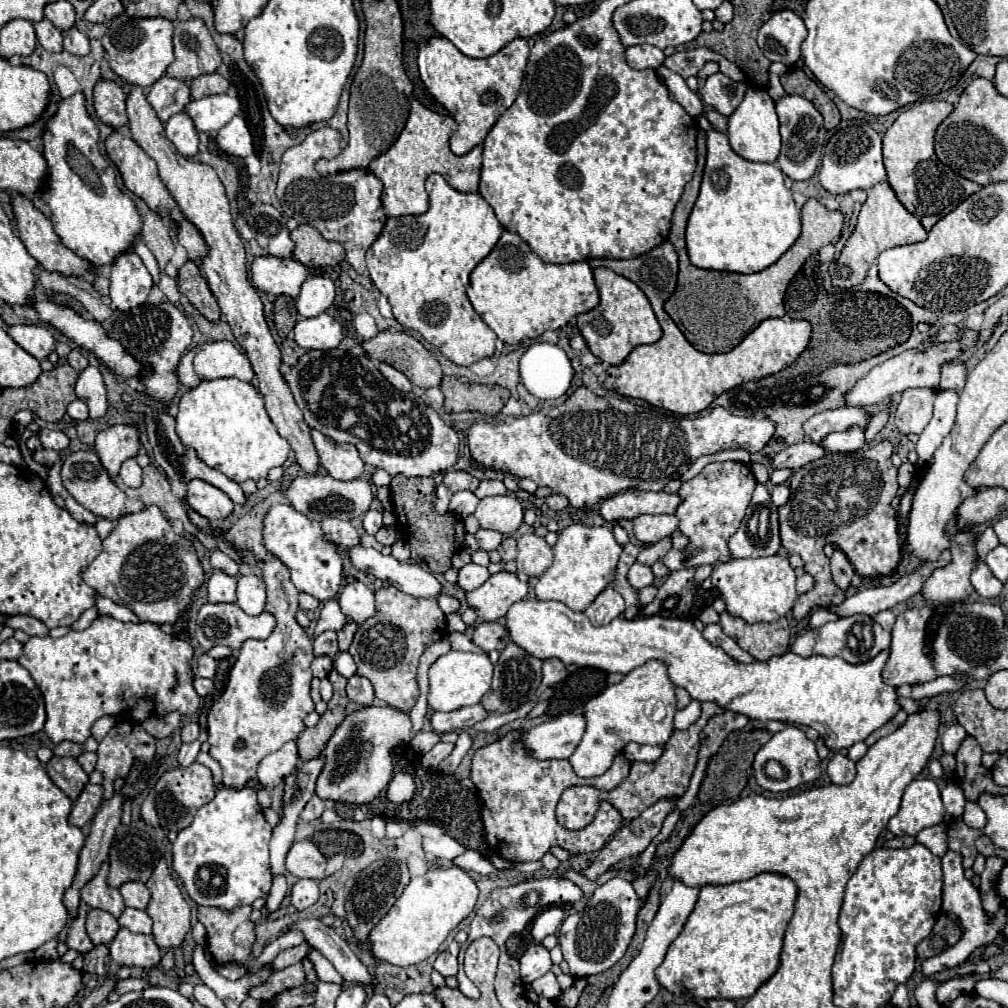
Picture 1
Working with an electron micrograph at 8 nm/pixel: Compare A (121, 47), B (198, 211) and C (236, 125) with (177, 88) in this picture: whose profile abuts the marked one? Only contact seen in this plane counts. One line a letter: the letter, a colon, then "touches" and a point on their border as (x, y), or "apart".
A: touches (156, 81)
B: touches (152, 107)
C: apart

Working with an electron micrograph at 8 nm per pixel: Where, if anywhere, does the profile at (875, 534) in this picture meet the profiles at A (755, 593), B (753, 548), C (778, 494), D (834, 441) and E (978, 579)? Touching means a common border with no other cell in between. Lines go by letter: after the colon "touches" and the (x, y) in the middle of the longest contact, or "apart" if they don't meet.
A: touches (795, 602)
B: touches (779, 529)
C: touches (789, 495)
D: touches (847, 452)
E: apart

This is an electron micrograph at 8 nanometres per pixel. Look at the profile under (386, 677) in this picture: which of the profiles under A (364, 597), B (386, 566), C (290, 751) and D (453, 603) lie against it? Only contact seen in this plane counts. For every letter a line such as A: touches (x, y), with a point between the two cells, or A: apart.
A: touches (375, 609)
B: touches (411, 594)
C: apart
D: touches (440, 606)

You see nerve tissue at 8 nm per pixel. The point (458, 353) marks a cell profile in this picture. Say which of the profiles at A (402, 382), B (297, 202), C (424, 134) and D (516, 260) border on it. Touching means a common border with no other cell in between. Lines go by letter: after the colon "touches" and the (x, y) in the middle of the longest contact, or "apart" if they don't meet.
A: apart
B: touches (372, 244)
C: touches (427, 194)
D: touches (469, 282)

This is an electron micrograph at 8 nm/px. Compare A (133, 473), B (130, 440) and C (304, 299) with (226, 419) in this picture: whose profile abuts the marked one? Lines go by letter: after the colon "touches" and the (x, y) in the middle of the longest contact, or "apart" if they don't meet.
A: apart
B: apart
C: apart

